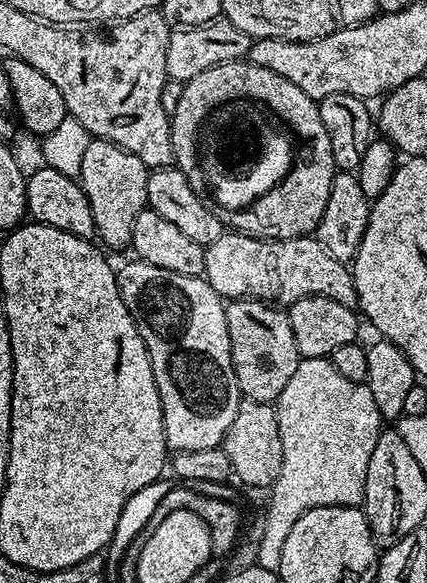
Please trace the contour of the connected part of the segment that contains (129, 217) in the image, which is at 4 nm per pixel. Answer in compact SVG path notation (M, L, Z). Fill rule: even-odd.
M93 139L89 143L89 148L85 151L85 156L81 162L81 171L77 178L82 185L85 195L89 199L89 207L93 211L93 223L98 240L103 240L111 249L127 249L131 244L133 235L133 223L137 223L137 215L147 208L147 174L149 170L137 155L125 151L119 145L114 145L111 141L100 141Z

